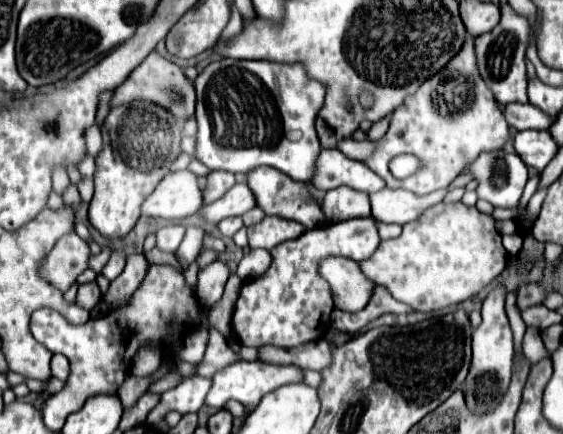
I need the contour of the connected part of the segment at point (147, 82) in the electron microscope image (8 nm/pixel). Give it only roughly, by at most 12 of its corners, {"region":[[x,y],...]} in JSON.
{"region":[[151,51],[113,91],[109,109],[149,101],[177,121],[195,115],[183,69]]}

